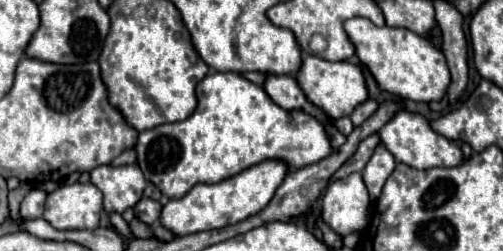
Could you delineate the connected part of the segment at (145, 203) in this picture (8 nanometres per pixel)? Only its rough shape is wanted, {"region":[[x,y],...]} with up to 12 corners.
{"region":[[143,197],[135,207],[135,217],[151,225],[161,215],[161,203]]}

